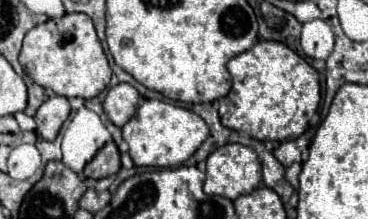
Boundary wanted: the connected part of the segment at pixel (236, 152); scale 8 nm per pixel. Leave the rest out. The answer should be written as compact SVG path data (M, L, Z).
M240 143L218 147L206 159L206 165L206 195L222 195L234 201L240 195L252 193L262 181L258 155Z

